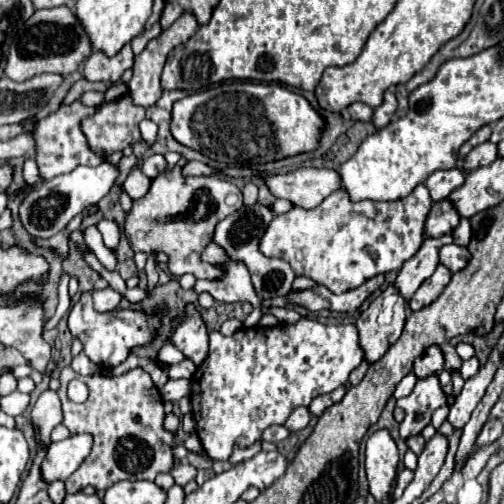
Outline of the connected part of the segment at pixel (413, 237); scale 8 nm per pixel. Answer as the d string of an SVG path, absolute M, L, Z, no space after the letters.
M418 185L408 197L398 201L358 201L352 203L344 189L330 193L316 209L292 207L288 213L276 215L268 225L260 251L266 257L278 257L292 265L296 275L306 275L318 285L328 287L332 293L344 293L360 287L364 281L376 277L378 273L400 271L400 267L420 249L424 241L424 219L432 207L432 199L424 185Z

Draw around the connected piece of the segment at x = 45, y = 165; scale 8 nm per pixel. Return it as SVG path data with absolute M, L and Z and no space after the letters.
M74 101L72 105L62 105L58 111L36 121L36 125L34 125L34 131L36 131L36 163L40 169L42 181L50 181L52 177L56 177L64 171L72 171L76 165L96 167L102 161L108 161L108 157L98 155L88 147L88 141L80 129L80 123L86 117L92 117L94 113L96 113L94 107L86 107L80 101Z

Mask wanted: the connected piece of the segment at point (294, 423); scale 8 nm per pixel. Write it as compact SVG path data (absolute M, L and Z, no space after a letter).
M296 407L296 411L292 411L292 415L286 419L284 427L288 431L300 431L300 429L304 429L308 425L308 421L310 421L308 407Z

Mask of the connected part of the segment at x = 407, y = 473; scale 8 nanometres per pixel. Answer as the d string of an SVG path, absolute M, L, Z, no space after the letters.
M404 469L404 471L398 475L398 479L396 479L396 487L394 487L394 491L392 491L392 497L390 497L390 499L398 499L398 497L404 493L404 489L410 485L412 477L414 477L414 471Z

